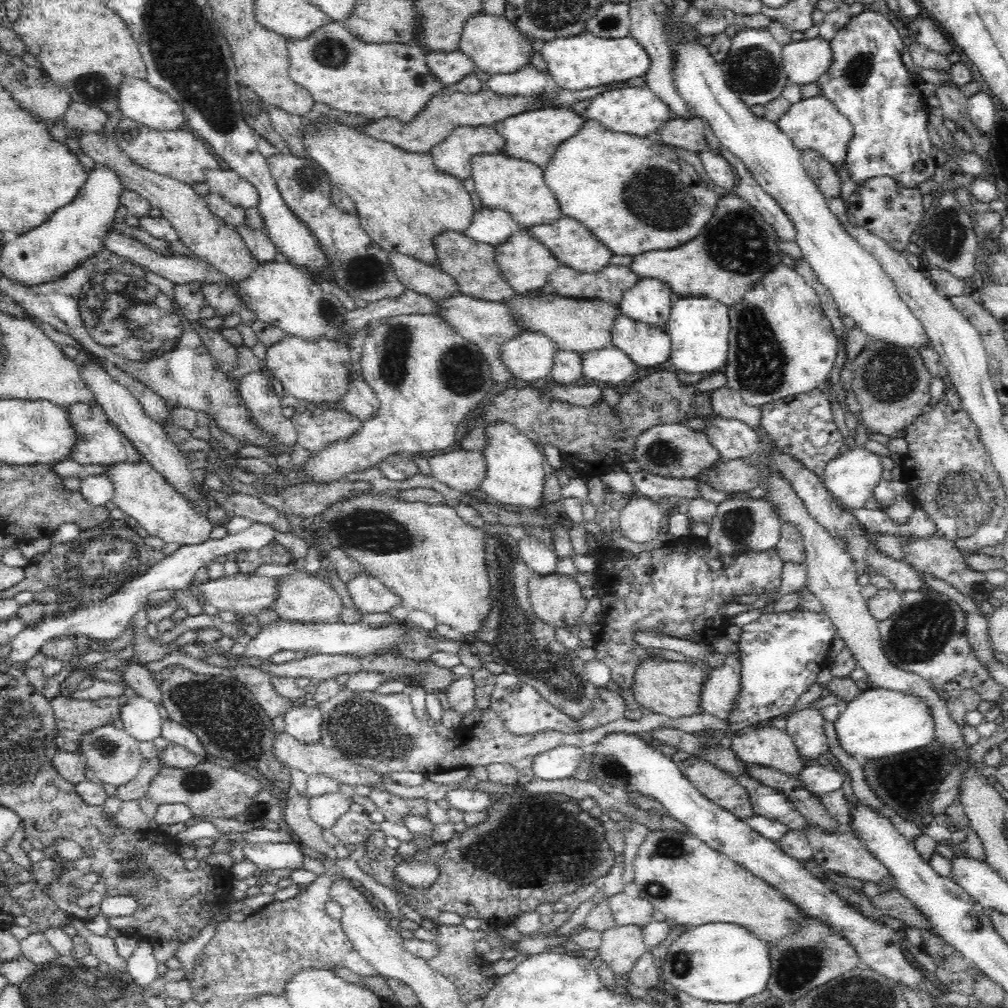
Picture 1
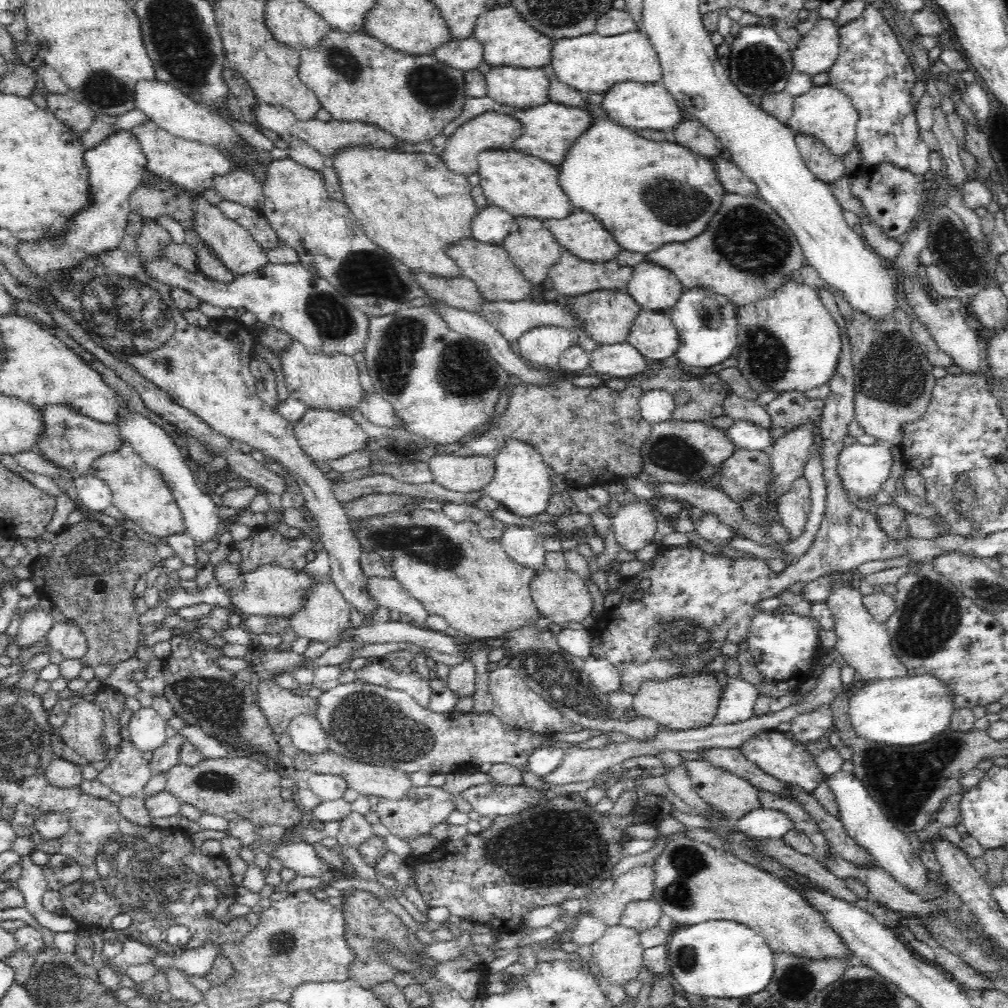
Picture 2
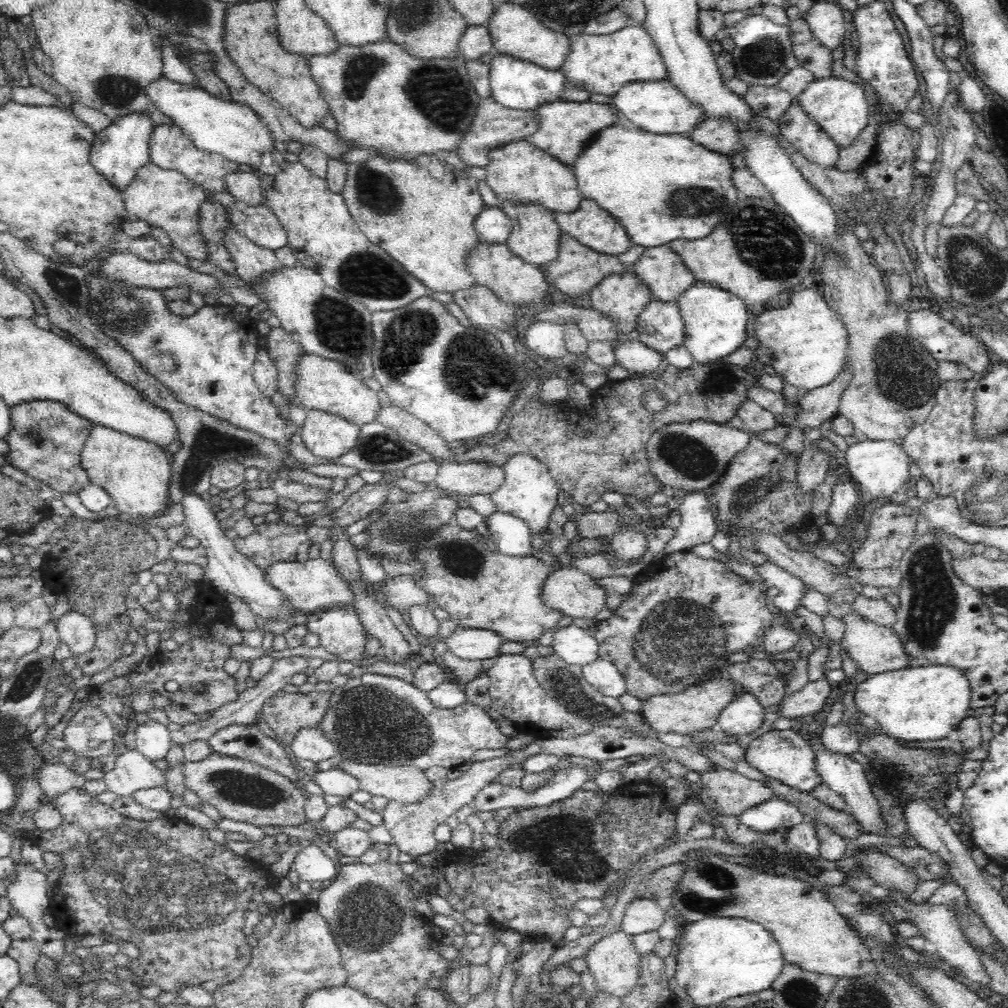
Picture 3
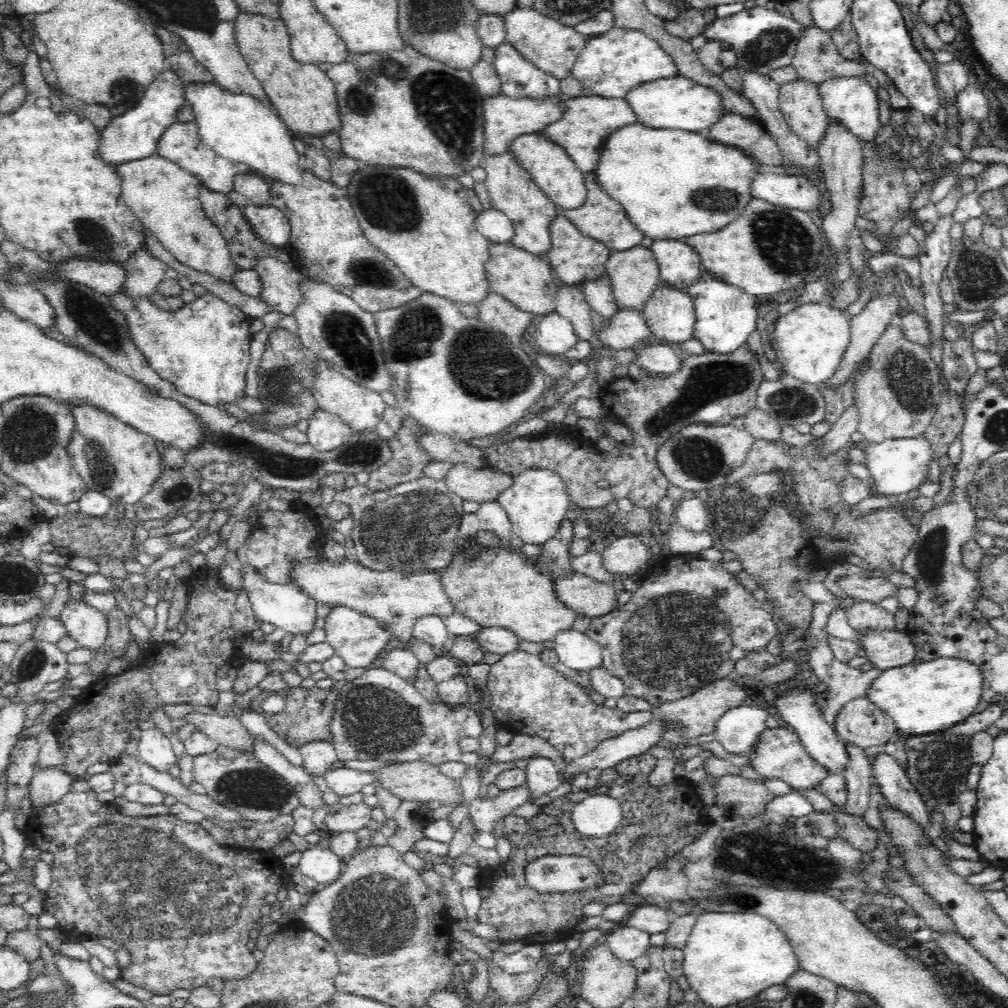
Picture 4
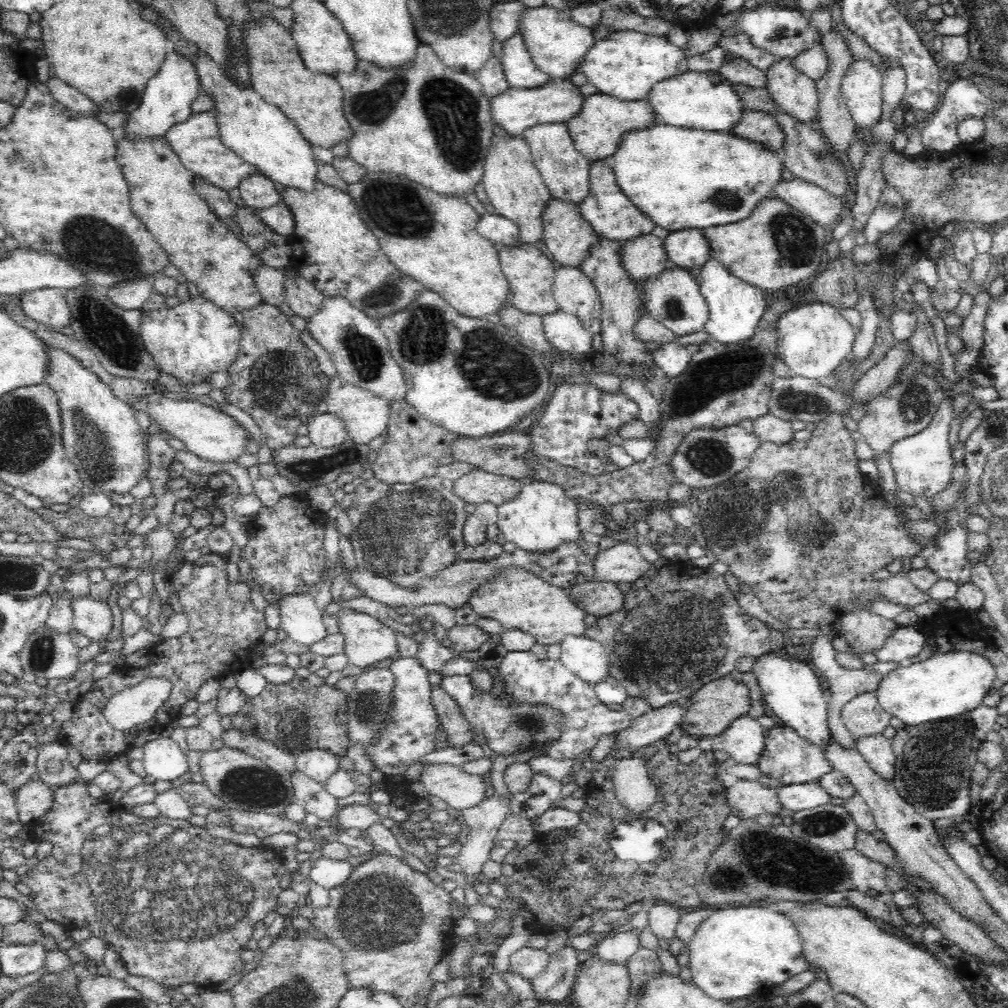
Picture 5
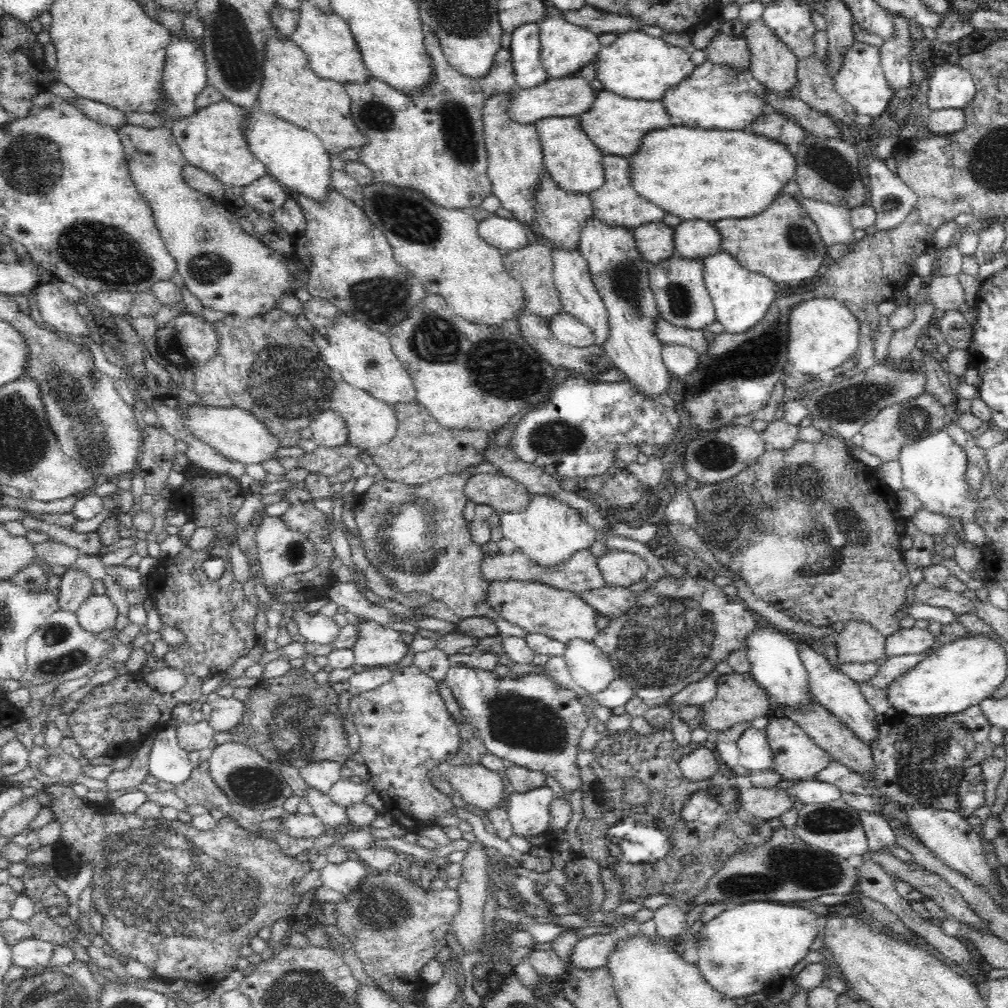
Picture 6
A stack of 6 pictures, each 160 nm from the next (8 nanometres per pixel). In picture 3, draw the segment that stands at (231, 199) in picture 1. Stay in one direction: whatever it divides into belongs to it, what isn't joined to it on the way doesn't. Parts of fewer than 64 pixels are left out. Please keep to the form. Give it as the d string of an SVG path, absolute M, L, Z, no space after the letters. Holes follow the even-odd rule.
M242 168L239 172L228 174L224 178L226 192L230 193L236 201L249 206L263 204L264 196L260 176L251 169Z

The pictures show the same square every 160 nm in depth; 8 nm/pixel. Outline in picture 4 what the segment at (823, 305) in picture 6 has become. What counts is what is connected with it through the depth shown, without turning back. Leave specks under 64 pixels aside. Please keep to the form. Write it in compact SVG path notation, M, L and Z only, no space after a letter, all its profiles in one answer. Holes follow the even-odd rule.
M804 303L775 322L773 350L782 372L799 382L819 385L834 376L851 341L849 320L824 303Z

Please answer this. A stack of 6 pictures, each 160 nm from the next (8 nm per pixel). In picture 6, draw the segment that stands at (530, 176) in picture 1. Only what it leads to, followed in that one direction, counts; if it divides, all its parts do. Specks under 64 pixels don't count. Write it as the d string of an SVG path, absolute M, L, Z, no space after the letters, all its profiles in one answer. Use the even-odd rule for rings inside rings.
M579 116L550 117L534 123L538 131L539 142L543 151L543 164L547 175L555 181L558 188L574 195L586 195L603 186L602 152L590 142L579 126Z

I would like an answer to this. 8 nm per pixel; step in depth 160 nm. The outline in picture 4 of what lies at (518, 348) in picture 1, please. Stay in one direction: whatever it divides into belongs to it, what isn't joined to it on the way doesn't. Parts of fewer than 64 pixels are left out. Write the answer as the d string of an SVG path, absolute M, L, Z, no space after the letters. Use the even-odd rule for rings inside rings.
M556 311L542 316L542 320L536 326L532 340L533 342L529 344L538 350L538 354L546 355L564 355L570 348L574 348L574 345L579 341L578 335L574 331L574 325Z

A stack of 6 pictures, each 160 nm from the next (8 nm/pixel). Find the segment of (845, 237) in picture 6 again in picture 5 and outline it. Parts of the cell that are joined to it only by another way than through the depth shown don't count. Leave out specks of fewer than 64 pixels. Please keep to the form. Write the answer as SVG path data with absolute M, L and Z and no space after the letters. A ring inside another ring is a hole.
M794 177L790 181L783 179L772 189L770 197L782 200L822 227L836 224L839 217L847 211L847 206L837 197L830 195L821 186L810 184L800 177Z

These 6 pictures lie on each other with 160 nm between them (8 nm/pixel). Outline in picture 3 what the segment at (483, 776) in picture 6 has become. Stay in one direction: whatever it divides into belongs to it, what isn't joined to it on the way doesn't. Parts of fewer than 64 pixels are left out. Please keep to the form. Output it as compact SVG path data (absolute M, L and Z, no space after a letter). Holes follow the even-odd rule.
M343 759L339 769L354 776L359 790L404 804L426 798L436 784L414 766L368 765Z

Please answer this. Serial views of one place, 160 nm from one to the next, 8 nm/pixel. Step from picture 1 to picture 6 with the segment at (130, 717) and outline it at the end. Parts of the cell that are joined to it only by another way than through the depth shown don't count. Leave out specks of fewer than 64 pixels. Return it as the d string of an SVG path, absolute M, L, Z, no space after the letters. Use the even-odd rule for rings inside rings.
M170 724L154 733L156 740L149 754L148 774L159 781L170 783L171 786L188 781L193 772L193 763L188 759L188 751L181 747L177 741L177 726Z

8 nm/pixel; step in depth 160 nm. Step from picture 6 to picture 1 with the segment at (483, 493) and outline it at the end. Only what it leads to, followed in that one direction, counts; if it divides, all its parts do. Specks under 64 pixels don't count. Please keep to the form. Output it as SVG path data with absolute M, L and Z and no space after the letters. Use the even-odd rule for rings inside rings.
M460 449L428 458L431 475L446 486L470 492L479 490L487 474L487 462L483 452Z

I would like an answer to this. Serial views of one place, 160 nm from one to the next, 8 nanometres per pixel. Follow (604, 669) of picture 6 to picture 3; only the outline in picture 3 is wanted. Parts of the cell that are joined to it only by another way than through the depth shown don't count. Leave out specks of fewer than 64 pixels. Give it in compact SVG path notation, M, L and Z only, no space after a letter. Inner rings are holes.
M574 625L560 628L555 633L551 646L554 648L554 653L566 663L580 667L599 658L599 643L588 630Z

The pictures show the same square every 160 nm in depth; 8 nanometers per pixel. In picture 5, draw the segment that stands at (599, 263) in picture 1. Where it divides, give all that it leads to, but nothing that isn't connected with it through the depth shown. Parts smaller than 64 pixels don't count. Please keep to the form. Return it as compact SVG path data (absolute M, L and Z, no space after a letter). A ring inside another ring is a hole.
M607 157L600 163L591 164L590 193L579 204L580 216L583 217L584 223L590 225L595 234L610 239L611 242L626 242L636 239L637 236L650 234L654 225L617 187L612 173L612 162L613 159Z

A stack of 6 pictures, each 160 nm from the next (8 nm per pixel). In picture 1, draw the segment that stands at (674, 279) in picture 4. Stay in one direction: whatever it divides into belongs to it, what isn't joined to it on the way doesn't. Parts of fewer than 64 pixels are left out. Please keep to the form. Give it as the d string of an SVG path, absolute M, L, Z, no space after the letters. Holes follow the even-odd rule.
M642 278L625 293L618 307L628 318L647 326L664 327L674 299L671 289L660 280Z

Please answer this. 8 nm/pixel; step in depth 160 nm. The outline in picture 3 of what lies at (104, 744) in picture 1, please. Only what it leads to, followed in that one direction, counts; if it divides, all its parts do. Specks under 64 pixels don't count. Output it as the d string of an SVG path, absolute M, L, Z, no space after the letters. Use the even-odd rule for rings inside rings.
M127 750L118 755L116 766L106 772L104 777L107 790L118 797L131 796L137 790L166 788L166 776L138 750Z

